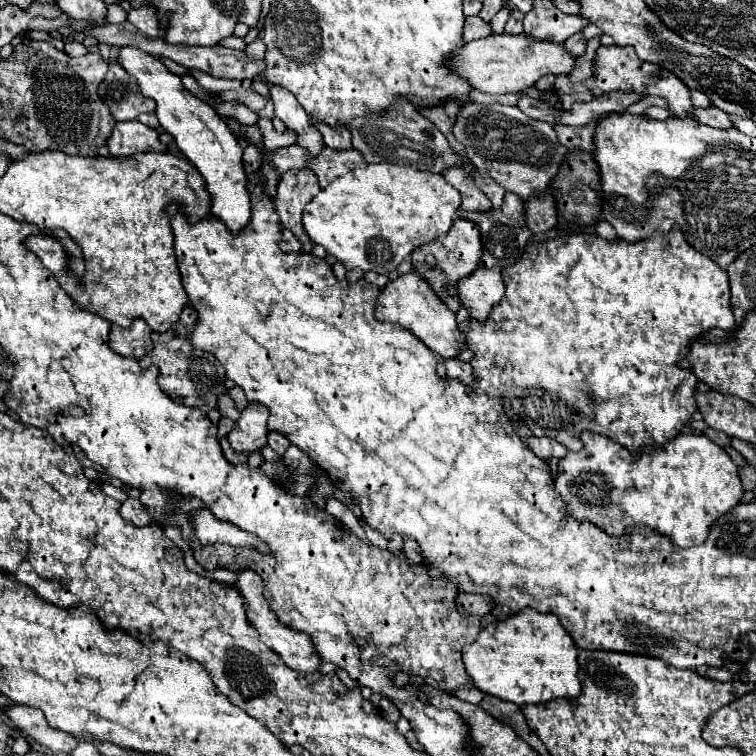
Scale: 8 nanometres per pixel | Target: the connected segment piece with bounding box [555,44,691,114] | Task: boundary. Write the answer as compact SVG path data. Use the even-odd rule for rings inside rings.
M601 46L597 50L595 56L595 74L591 78L587 78L585 82L579 84L571 84L567 74L559 74L555 78L555 92L561 98L561 104L565 110L571 108L573 102L587 102L593 96L601 96L613 90L633 90L639 92L643 96L663 96L669 100L669 110L675 114L683 114L691 108L691 100L689 100L689 88L683 84L681 78L673 76L669 70L651 64L651 62L641 62L639 56L635 54L633 46Z

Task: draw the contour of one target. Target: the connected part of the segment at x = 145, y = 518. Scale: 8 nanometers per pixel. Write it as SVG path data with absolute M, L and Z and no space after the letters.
M127 498L127 500L121 504L119 512L123 514L123 518L127 518L129 522L133 522L133 524L139 526L139 528L143 528L143 526L147 526L147 524L151 522L147 508L145 508L137 498Z

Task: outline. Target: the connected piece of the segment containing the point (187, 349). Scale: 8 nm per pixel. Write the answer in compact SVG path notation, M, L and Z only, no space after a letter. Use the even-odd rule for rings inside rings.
M187 304L181 312L179 324L175 324L171 330L163 332L163 334L153 332L153 350L142 357L139 364L142 368L148 368L151 365L159 368L159 386L173 400L209 412L211 408L217 408L217 396L221 392L225 392L225 380L227 378L225 378L223 366L219 364L219 360L215 356L211 356L211 352L195 350L191 346L189 338L191 338L195 320L197 320L197 314Z

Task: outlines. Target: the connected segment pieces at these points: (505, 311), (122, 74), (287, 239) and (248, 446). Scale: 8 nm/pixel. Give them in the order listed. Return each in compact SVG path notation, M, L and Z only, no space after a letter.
M673 226L669 236L665 232L655 232L655 236L649 236L637 242L627 242L623 238L615 238L613 242L609 242L595 234L573 234L563 238L553 238L543 244L529 244L527 250L523 252L523 258L515 266L503 270L503 282L505 282L505 296L501 298L501 302L497 302L491 308L491 314L487 316L485 322L469 318L467 322L459 324L459 330L465 336L467 348L473 352L471 368L473 368L475 380L471 388L483 390L485 394L489 394L489 398L507 400L513 412L529 426L533 436L553 438L571 452L581 450L579 434L583 430L609 436L611 440L619 442L627 450L639 450L641 446L649 446L649 444L665 444L667 440L677 436L687 424L687 420L693 416L693 412L697 410L695 398L693 398L697 378L691 370L681 368L679 360L685 358L687 346L693 338L705 334L711 328L721 328L721 330L735 328L735 318L733 318L731 302L729 302L731 292L729 292L727 272L717 262L713 262L711 258L699 254L693 246L689 246L679 226Z
M109 62L107 76L99 84L99 98L107 102L117 120L137 120L139 114L155 110L155 102L141 96L135 78L131 78L117 62Z
M283 230L281 250L283 250L285 254L289 254L289 252L303 252L303 246L301 246L301 242L299 242L299 240L289 232L289 230Z
M249 402L247 408L241 410L235 430L229 434L229 442L237 452L257 452L267 444L267 416L269 410L263 404Z

